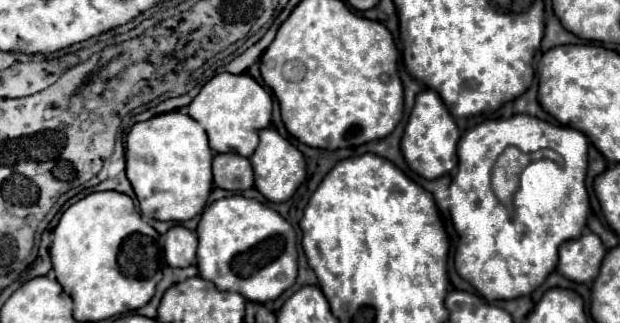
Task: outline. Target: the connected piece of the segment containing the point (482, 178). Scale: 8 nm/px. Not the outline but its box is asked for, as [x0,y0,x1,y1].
[438,113,589,301]

